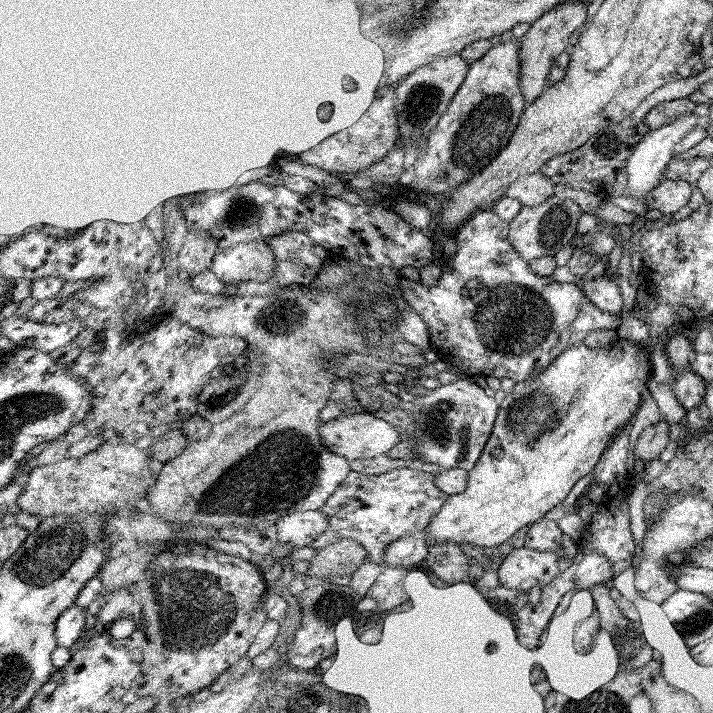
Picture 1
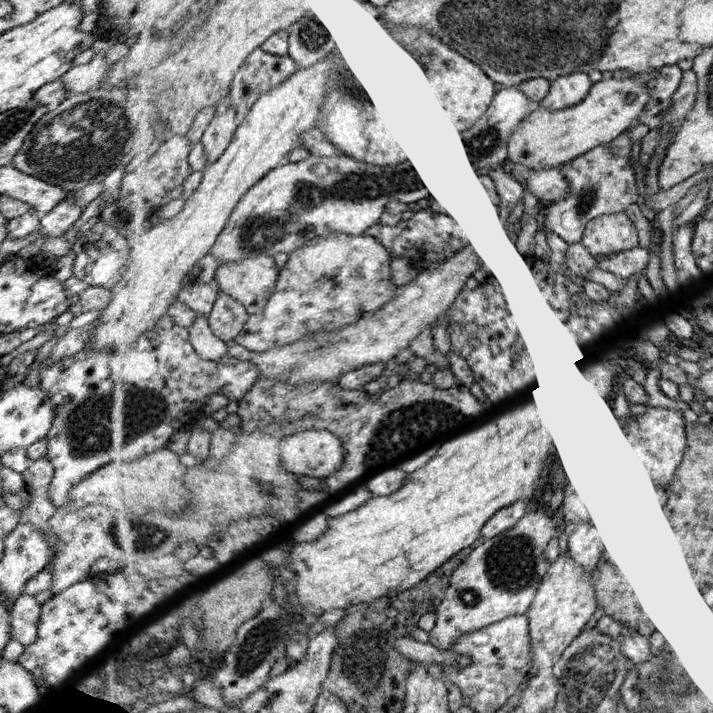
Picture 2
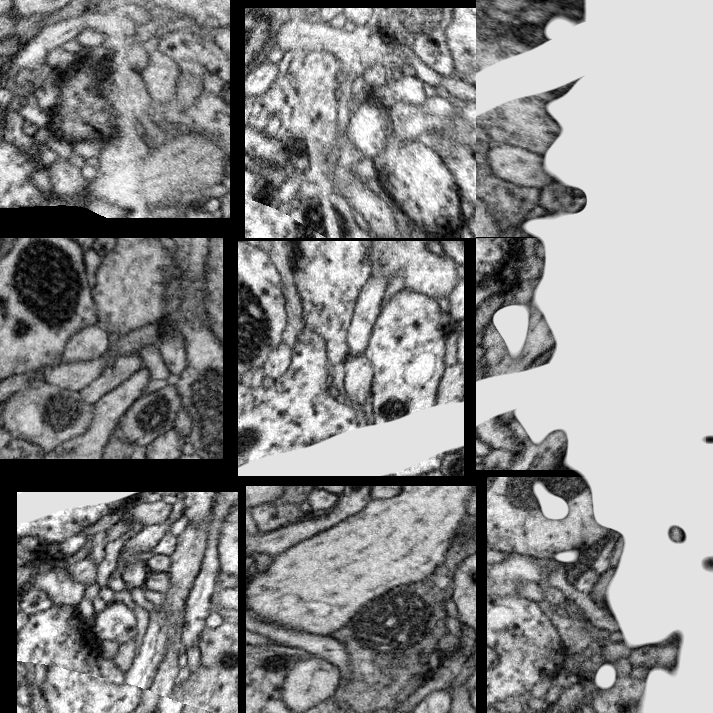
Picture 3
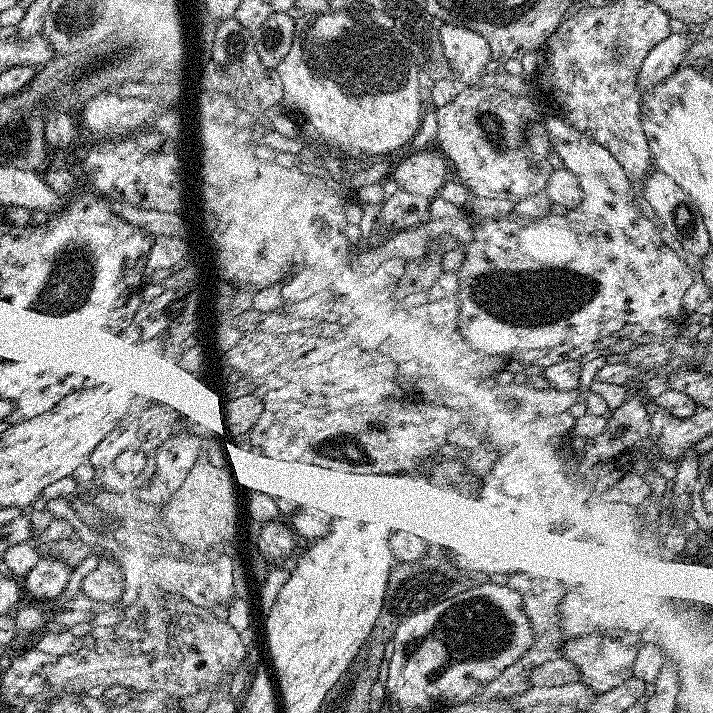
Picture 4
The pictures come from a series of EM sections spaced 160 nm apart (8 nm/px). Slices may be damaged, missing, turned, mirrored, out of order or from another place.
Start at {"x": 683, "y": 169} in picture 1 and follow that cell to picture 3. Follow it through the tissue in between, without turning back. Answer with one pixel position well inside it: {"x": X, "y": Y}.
{"x": 261, "y": 437}

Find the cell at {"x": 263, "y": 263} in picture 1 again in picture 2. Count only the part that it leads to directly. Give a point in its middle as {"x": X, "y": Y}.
{"x": 253, "y": 281}

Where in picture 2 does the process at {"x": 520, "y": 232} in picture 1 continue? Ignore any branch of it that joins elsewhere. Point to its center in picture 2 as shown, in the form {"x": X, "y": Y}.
{"x": 608, "y": 237}

